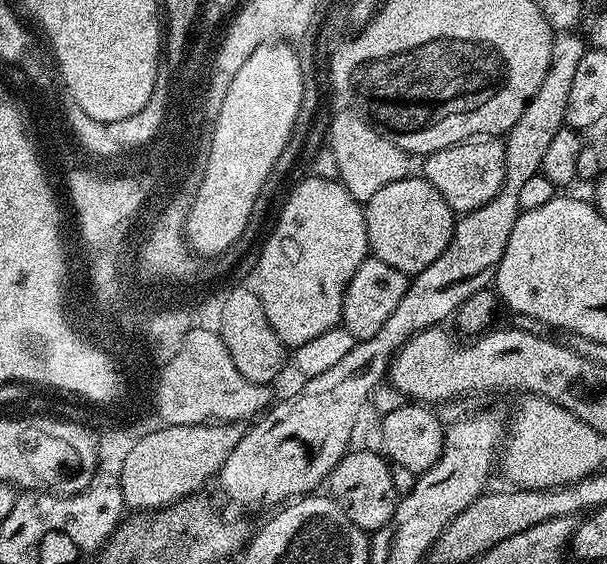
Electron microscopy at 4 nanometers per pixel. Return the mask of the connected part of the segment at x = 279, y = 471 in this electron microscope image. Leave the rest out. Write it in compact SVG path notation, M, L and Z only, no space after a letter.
M577 31L558 32L555 35L548 74L544 74L544 82L540 82L540 90L536 90L536 94L524 108L524 114L520 114L520 118L516 120L516 126L512 126L512 130L504 137L506 177L501 190L496 194L496 198L492 198L492 202L457 217L454 233L444 254L440 254L440 258L436 258L432 266L428 266L410 280L400 306L392 310L388 322L380 326L380 331L372 334L372 338L355 342L352 350L348 350L348 354L344 354L344 358L340 358L340 362L336 362L331 369L324 370L324 374L303 379L302 389L295 396L282 401L279 399L265 415L253 421L255 424L251 428L247 427L243 431L240 442L236 442L236 450L228 454L228 462L224 462L221 472L216 477L216 484L222 487L223 494L232 503L239 504L242 508L271 507L270 509L273 509L283 502L293 501L295 498L301 498L321 489L318 487L321 484L323 487L327 483L330 472L342 461L342 457L351 447L350 439L354 436L358 415L361 414L366 399L377 390L378 383L387 379L390 361L393 360L394 355L416 334L445 325L447 323L445 320L449 316L451 319L461 304L468 298L472 298L472 294L483 291L491 283L494 269L498 267L500 258L504 258L504 246L508 246L508 238L512 238L512 226L516 226L516 218L522 211L520 190L524 182L528 182L528 178L541 173L544 153L548 150L548 145L552 143L553 136L566 124L566 107L568 94L572 94L572 78L576 78L576 66L580 66L580 58L584 58L587 50L585 39Z

